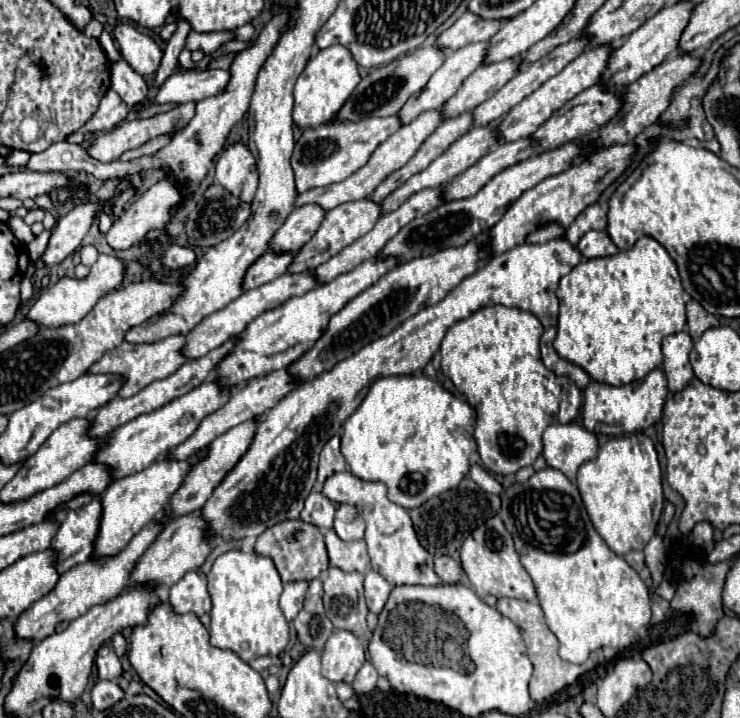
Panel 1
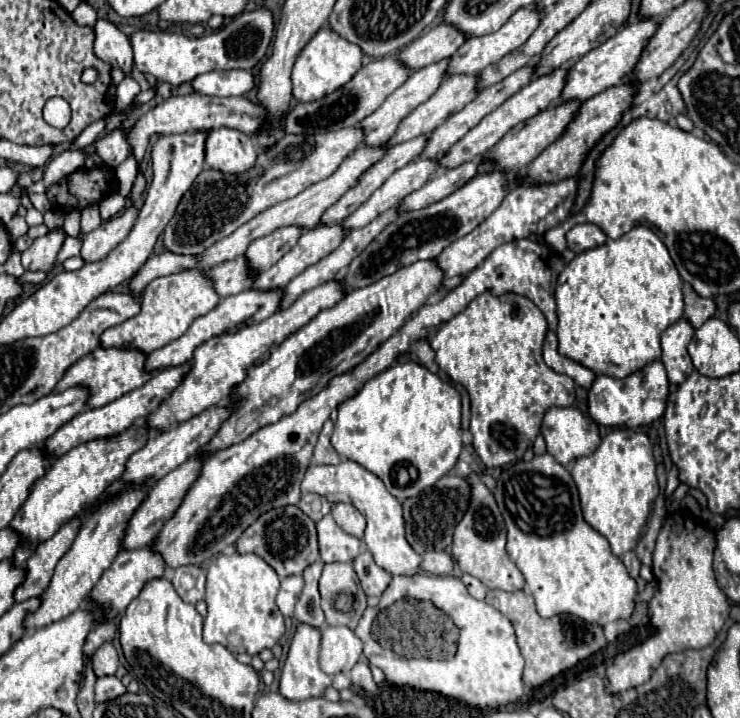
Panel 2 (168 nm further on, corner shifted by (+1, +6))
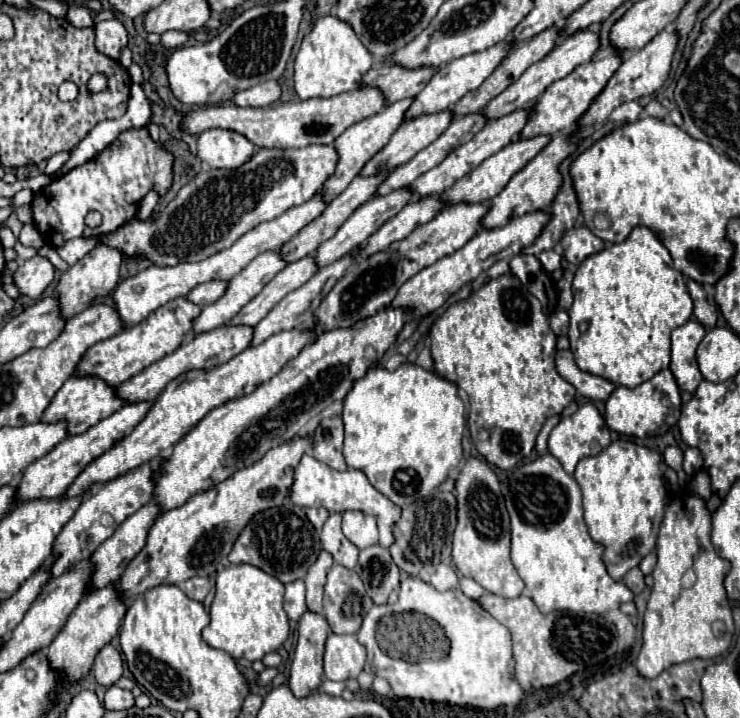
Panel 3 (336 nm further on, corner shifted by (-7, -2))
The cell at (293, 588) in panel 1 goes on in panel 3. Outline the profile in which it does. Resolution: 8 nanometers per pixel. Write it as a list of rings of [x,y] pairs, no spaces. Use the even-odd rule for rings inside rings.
[[[295,580],[295,582],[285,584],[283,608],[285,608],[287,616],[293,622],[297,622],[301,618],[301,614],[307,610],[307,606],[305,606],[305,584],[303,584],[303,580]]]

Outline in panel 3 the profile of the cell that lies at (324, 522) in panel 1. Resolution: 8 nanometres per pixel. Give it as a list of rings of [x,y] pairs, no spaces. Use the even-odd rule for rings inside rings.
[[[307,508],[307,518],[309,518],[309,522],[311,522],[317,530],[321,530],[321,526],[323,526],[325,520],[327,520],[327,516],[329,516],[329,512],[327,512],[325,508]]]

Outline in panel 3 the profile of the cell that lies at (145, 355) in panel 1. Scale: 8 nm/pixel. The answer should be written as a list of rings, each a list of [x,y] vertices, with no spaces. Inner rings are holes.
[[[85,376],[85,378],[69,378],[61,390],[53,396],[51,404],[47,406],[47,410],[41,416],[41,422],[65,422],[67,424],[67,434],[71,436],[79,436],[83,434],[87,428],[95,426],[99,420],[111,416],[115,410],[123,408],[125,402],[121,398],[117,398],[115,388],[107,386],[101,378],[93,378],[93,376]]]

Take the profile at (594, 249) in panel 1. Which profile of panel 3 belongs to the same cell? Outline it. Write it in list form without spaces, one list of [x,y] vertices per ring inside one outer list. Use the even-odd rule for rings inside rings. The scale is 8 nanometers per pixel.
[[[581,226],[581,228],[565,230],[561,238],[561,248],[565,260],[573,266],[579,266],[589,254],[601,252],[605,248],[605,242],[597,238],[587,226]]]

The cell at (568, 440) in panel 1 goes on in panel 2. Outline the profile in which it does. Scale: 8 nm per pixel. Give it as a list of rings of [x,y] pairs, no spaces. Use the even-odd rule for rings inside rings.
[[[573,406],[549,408],[543,418],[541,434],[547,442],[547,452],[563,466],[593,454],[601,442],[597,424]]]

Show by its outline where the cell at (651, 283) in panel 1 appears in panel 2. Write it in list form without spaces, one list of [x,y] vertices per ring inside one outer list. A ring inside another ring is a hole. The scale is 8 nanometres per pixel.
[[[635,226],[617,240],[607,240],[605,246],[585,250],[575,256],[559,274],[557,298],[558,351],[563,356],[583,364],[597,376],[627,378],[645,364],[661,356],[661,332],[683,316],[683,280],[659,236],[647,226]]]

